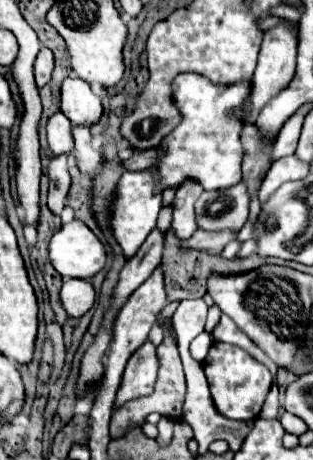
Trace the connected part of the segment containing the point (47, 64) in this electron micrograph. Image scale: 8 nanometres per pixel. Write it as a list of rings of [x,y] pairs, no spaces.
[[[41,49],[37,59],[35,59],[35,81],[37,81],[37,87],[43,87],[51,81],[51,75],[53,75],[53,69],[55,69],[55,55],[51,49]]]

